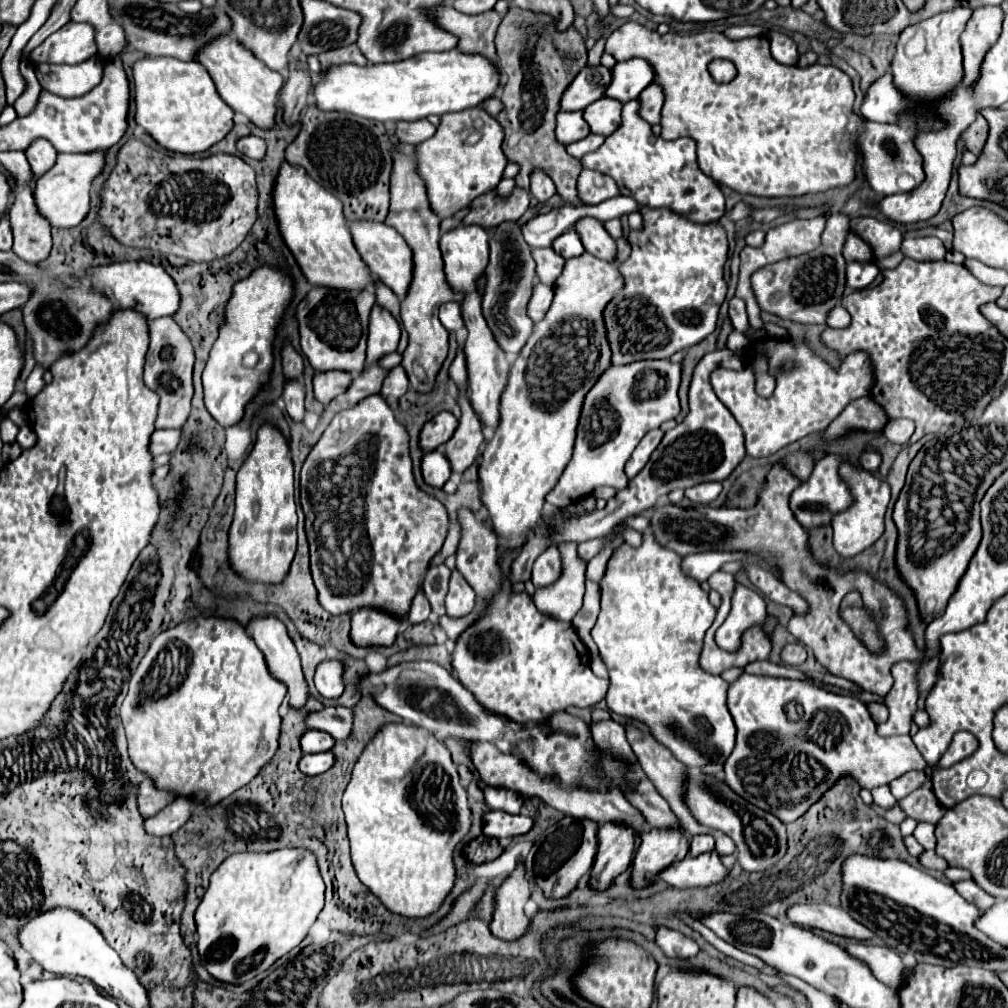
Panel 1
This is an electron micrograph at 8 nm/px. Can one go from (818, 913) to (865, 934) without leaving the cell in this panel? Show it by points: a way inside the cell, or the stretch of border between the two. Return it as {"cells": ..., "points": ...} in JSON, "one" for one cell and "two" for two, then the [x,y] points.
{"cells":"one","points":[[841,922]]}

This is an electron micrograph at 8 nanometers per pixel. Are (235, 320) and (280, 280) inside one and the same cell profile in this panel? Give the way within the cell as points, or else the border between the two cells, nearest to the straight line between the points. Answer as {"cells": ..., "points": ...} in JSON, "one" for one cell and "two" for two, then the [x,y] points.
{"cells":"one","points":[[239,319]]}

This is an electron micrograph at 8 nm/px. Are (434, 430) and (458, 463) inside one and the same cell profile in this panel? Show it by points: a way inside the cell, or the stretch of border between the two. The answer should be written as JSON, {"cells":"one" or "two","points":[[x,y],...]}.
{"cells":"two","points":[[442,449],[443,445],[455,434],[459,419]]}

